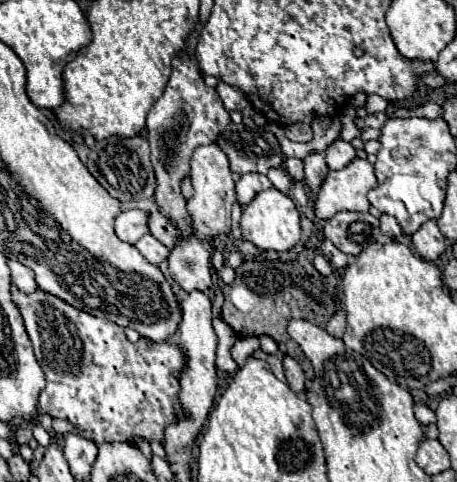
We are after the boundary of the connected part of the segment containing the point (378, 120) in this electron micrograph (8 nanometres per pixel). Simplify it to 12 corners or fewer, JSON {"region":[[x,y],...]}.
{"region":[[373,113],[357,119],[357,127],[381,129],[387,115]]}

